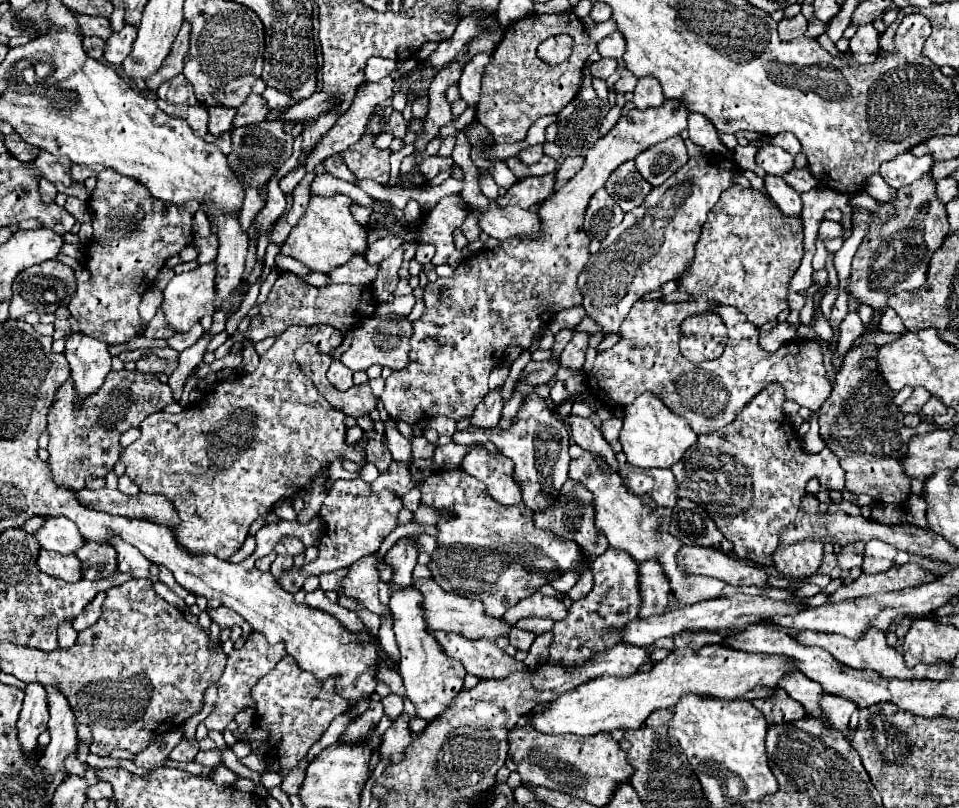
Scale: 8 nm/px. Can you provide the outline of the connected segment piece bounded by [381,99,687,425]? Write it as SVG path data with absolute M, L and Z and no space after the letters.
M665 101L661 107L653 109L631 109L629 113L621 115L617 125L603 135L585 157L585 165L581 171L565 183L565 187L557 189L551 197L547 197L537 215L541 221L541 235L537 239L529 239L527 235L521 235L513 241L513 237L501 241L489 251L481 251L477 255L471 255L463 259L453 277L439 277L435 283L429 283L425 287L425 311L421 319L413 323L413 337L409 339L411 351L409 351L409 365L401 371L393 371L385 379L385 391L381 395L385 411L395 421L405 421L409 425L431 419L431 417L451 417L455 421L461 421L463 417L471 417L475 407L483 401L483 397L489 393L487 379L493 367L501 361L503 353L509 345L517 345L521 349L527 349L535 339L541 339L547 321L563 309L581 305L581 291L577 289L577 275L581 273L583 265L589 261L591 253L587 251L589 237L583 231L583 215L587 209L589 199L597 189L605 185L609 175L625 161L635 159L641 151L649 149L651 145L665 141L673 135L679 135L683 129L687 129L687 109L683 109L677 101Z

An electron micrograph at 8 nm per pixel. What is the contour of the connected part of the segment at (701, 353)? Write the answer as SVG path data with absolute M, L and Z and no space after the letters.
M717 313L687 317L681 325L681 331L681 353L685 359L693 363L717 359L725 349L727 333Z

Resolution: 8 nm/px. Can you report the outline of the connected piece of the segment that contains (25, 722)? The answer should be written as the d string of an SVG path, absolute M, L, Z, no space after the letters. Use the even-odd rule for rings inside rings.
M29 683L25 689L23 709L17 721L17 731L19 731L17 739L29 763L35 757L33 749L37 745L37 737L47 729L47 719L49 719L49 711L45 707L45 689L39 683Z

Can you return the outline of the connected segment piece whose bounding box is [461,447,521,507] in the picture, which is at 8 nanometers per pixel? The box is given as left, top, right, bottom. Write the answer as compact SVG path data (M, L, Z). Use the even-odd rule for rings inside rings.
M475 447L465 455L461 467L485 483L493 501L505 507L517 505L517 501L521 501L521 489L517 489L517 481L513 481L513 461L505 455Z

